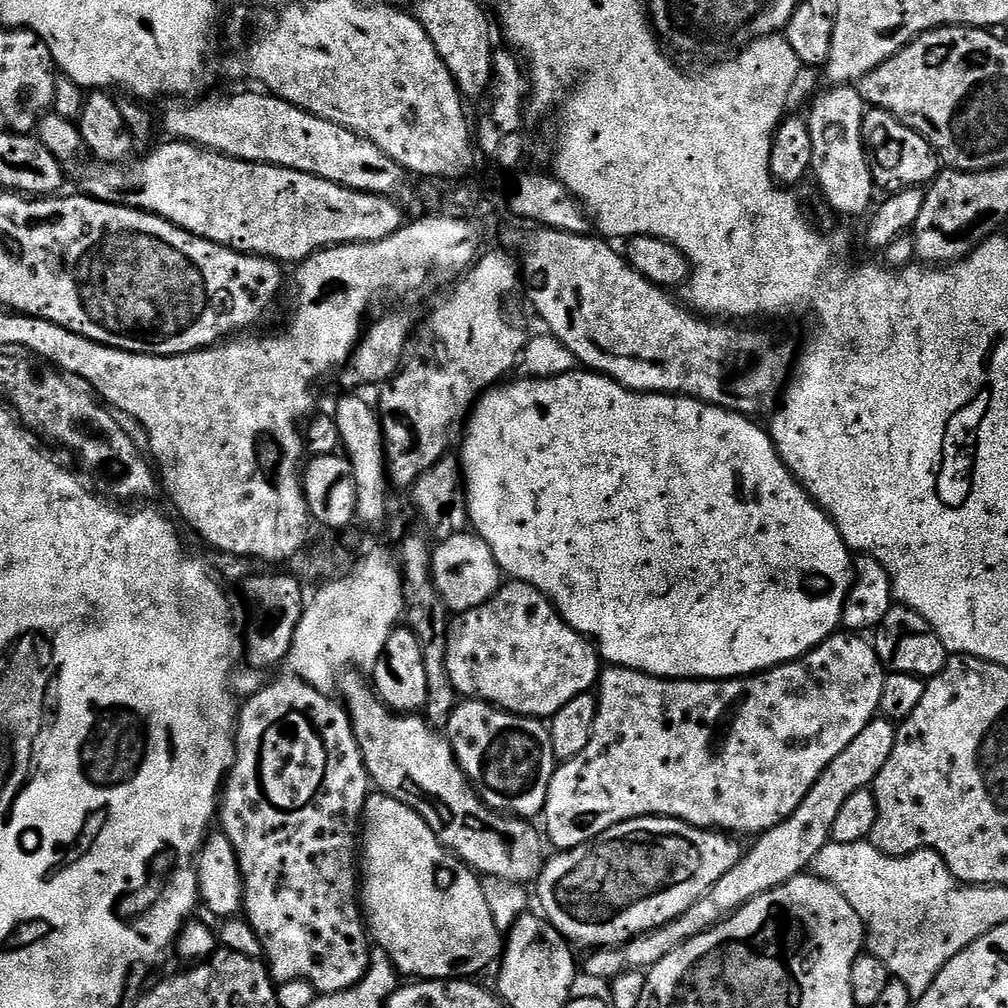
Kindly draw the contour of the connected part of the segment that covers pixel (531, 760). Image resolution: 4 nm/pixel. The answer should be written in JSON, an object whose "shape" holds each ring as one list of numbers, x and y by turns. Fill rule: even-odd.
{"shape":[[468,698,460,703,464,704,448,712,446,739,477,794,495,812,521,818,539,817,558,767,551,727,543,719,516,716,483,700]]}

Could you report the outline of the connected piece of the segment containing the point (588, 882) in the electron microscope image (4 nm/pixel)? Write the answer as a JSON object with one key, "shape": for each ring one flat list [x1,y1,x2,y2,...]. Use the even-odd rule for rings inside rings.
{"shape":[[637,816,598,838,577,848,560,850,556,857,545,863,534,892,540,895,543,915,549,924,573,945,585,944,585,949,599,950,623,946,635,936,652,932,678,918,698,898,712,889,714,882,739,862,742,848,731,835,719,830,705,830,688,824,685,820,671,820,668,816]]}

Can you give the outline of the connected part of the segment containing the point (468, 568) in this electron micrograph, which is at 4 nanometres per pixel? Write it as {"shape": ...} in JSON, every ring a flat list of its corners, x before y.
{"shape":[[467,531,446,537,440,545,435,545,432,554,432,581,452,614,469,612,482,606,499,592,502,583,502,573,494,558,494,550,490,550,490,546,486,546,486,542,475,531]]}

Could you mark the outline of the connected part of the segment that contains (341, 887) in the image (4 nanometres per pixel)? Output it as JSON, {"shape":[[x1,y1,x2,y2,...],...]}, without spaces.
{"shape":[[284,674,281,680,276,680,273,684,266,685,261,692,254,693,245,704,243,701,236,721,236,757,231,770,228,771,218,801,218,824,238,854,238,866,244,879,242,912,261,943,262,956,270,969,273,981,285,984,291,980,308,980,320,994,345,992,347,988,354,987,358,982,362,982,370,963,370,936,366,931,362,904,358,899,358,833,362,828,364,804,370,795,370,781,362,750,352,732,352,720,347,711,337,701,336,705,332,699,331,695,314,690,297,676]]}

